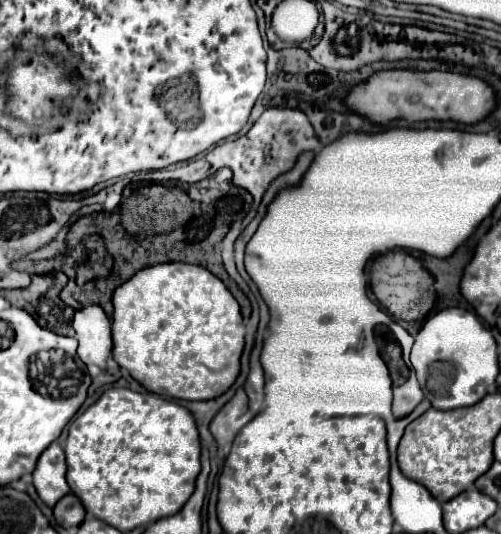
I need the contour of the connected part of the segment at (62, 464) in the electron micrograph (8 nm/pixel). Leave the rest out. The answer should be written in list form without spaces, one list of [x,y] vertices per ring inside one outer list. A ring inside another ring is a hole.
[[[52,442],[40,456],[34,472],[34,486],[44,504],[56,504],[62,496],[70,494],[66,482],[66,454],[60,444]]]

